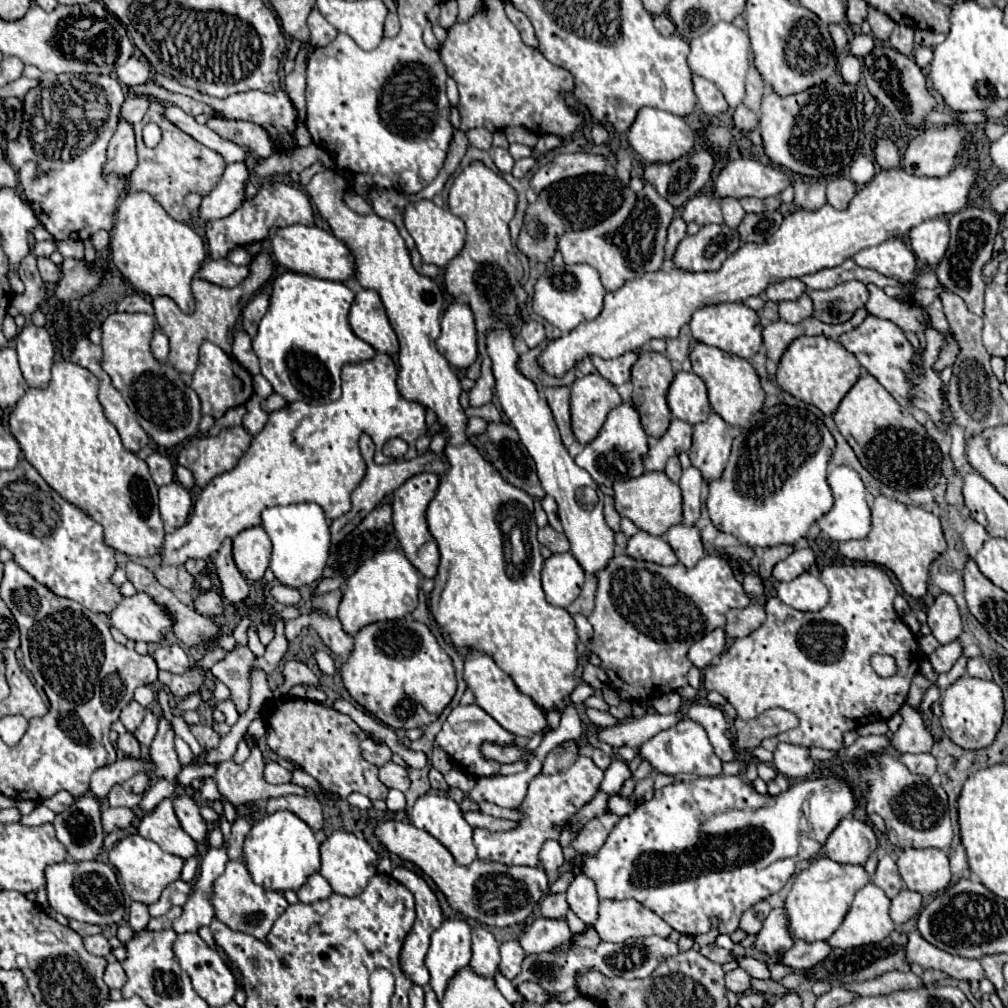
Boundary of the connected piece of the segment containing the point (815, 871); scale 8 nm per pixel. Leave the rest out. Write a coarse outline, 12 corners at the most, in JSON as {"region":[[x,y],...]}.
{"region":[[818,858],[784,900],[790,936],[828,940],[870,876]]}

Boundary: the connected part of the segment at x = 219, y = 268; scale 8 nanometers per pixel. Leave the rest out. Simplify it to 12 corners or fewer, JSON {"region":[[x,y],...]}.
{"region":[[226,258],[208,260],[198,276],[234,288],[248,276],[246,266]]}

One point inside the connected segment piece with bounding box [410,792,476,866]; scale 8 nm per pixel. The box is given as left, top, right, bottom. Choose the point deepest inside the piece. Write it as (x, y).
(439, 815)

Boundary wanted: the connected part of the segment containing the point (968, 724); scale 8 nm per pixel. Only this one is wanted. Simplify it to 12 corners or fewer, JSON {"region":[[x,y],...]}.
{"region":[[962,676],[944,690],[940,722],[960,748],[996,740],[996,682]]}

